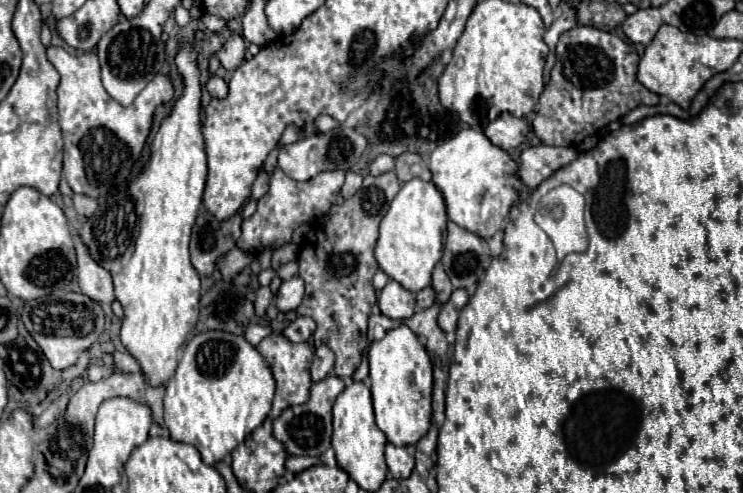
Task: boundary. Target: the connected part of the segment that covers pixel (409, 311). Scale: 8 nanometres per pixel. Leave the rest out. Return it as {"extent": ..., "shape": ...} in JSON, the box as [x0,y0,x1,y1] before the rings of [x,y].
{"extent":[379,281,415,319],"shape":[[[389,281],[379,293],[379,309],[391,319],[409,319],[415,313],[415,295],[399,283]]]}

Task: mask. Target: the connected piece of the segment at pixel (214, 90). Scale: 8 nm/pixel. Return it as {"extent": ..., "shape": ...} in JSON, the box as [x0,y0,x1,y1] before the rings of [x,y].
{"extent":[205,75,227,99],"shape":[[[211,75],[205,87],[211,93],[211,97],[215,97],[215,99],[223,99],[227,95],[227,83],[219,75]]]}

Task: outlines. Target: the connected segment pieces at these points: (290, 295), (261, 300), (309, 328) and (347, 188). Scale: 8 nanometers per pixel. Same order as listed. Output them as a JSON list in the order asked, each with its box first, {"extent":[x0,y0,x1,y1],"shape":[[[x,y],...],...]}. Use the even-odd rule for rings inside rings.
[{"extent":[275,277,303,313],"shape":[[[291,277],[289,281],[281,283],[281,287],[277,291],[277,297],[275,297],[275,307],[281,313],[287,313],[287,311],[297,309],[301,299],[303,299],[303,279],[301,277]]]},{"extent":[255,287,273,317],"shape":[[[259,287],[257,295],[255,295],[255,315],[263,317],[265,311],[267,311],[267,307],[271,305],[271,301],[273,301],[271,289],[269,287]]]},{"extent":[283,317,315,343],"shape":[[[297,317],[293,323],[289,323],[283,331],[283,335],[291,341],[291,343],[305,343],[311,339],[315,331],[315,321],[307,319],[307,317]]]},{"extent":[341,171,363,199],"shape":[[[347,171],[345,183],[343,183],[343,187],[341,187],[341,195],[343,195],[345,199],[351,197],[351,195],[355,195],[355,191],[359,191],[359,187],[361,187],[361,181],[363,181],[363,177],[361,177],[359,173]]]}]

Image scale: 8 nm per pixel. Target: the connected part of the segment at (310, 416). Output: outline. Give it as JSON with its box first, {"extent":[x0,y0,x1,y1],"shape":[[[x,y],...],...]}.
{"extent":[273,375,345,457],"shape":[[[327,375],[323,381],[311,385],[311,397],[303,405],[287,407],[273,421],[273,435],[285,447],[289,455],[305,455],[305,457],[321,457],[329,449],[331,441],[331,407],[337,395],[345,389],[343,381],[335,375]]]}

